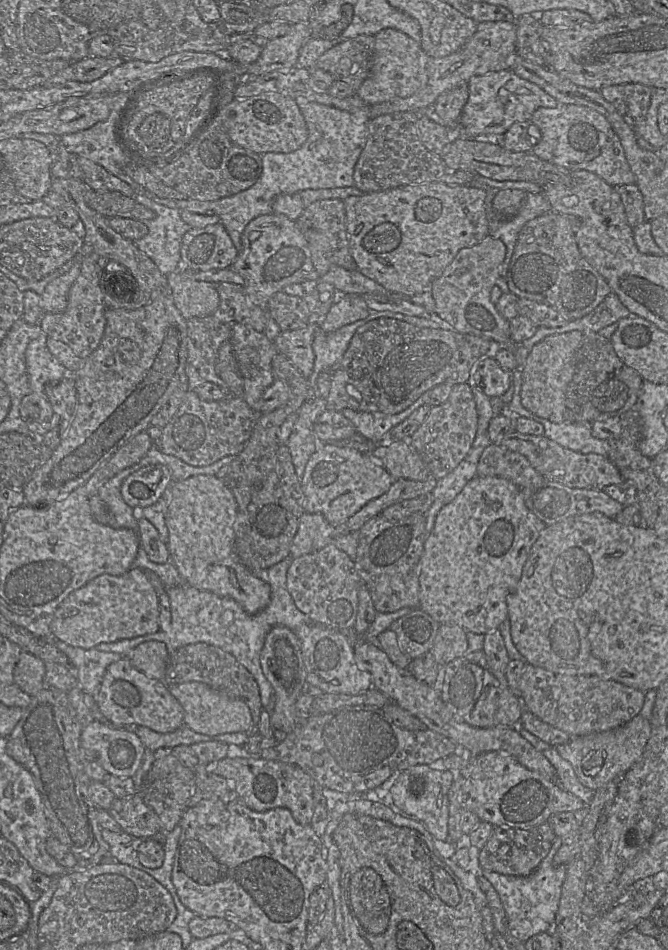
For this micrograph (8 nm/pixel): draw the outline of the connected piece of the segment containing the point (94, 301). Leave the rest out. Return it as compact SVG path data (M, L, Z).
M97 254L81 256L80 274L69 290L66 308L58 313L43 313L39 323L42 332L49 338L67 344L77 356L83 359L97 349L104 334L106 306L101 276L107 261L111 260L102 259Z

